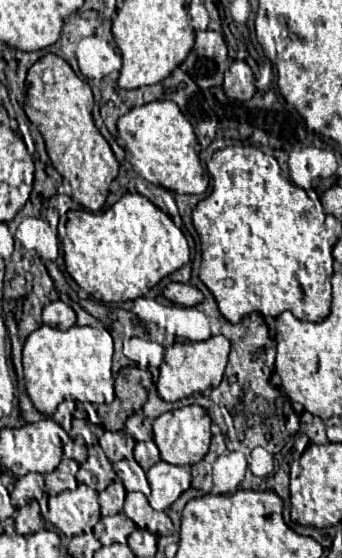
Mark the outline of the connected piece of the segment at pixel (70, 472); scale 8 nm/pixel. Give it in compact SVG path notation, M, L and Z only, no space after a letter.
M63 457L64 460L60 462L60 466L48 474L44 474L44 491L49 496L55 496L62 490L74 490L77 488L79 482L76 480L76 472L79 470L79 464L76 461L68 460Z

